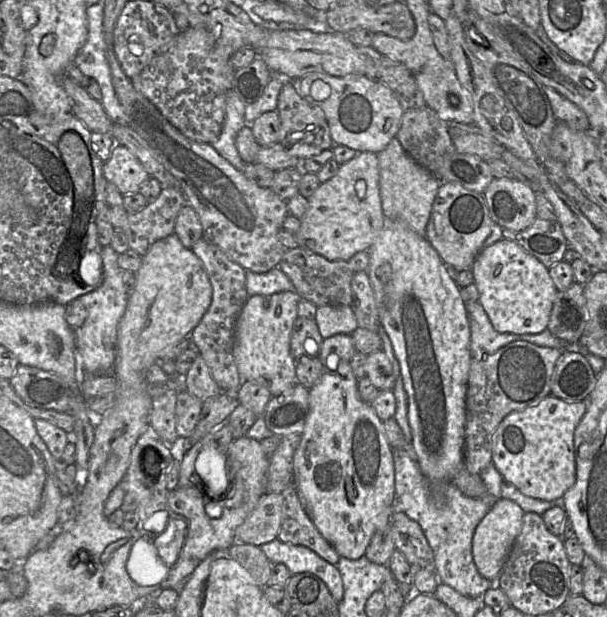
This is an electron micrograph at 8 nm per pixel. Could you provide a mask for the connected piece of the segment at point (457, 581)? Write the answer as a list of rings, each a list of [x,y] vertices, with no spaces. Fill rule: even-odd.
[[[406,442],[405,448],[392,449],[392,456],[395,480],[393,512],[403,512],[420,525],[433,551],[440,583],[450,586],[463,596],[482,597],[495,583],[479,574],[473,561],[472,541],[478,524],[491,507],[482,500],[466,496],[452,483],[445,487],[431,485],[419,468],[411,443]],[[432,493],[439,495],[441,502],[436,502]]]

